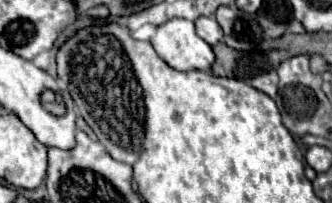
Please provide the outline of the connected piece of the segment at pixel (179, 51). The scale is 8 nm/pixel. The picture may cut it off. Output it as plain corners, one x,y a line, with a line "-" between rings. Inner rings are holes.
172,18
166,24
158,26
158,32
150,38
150,44
154,46
158,56
176,70
206,70
206,72
210,72
210,68
214,64
212,46
196,34
194,22
184,20
184,18

